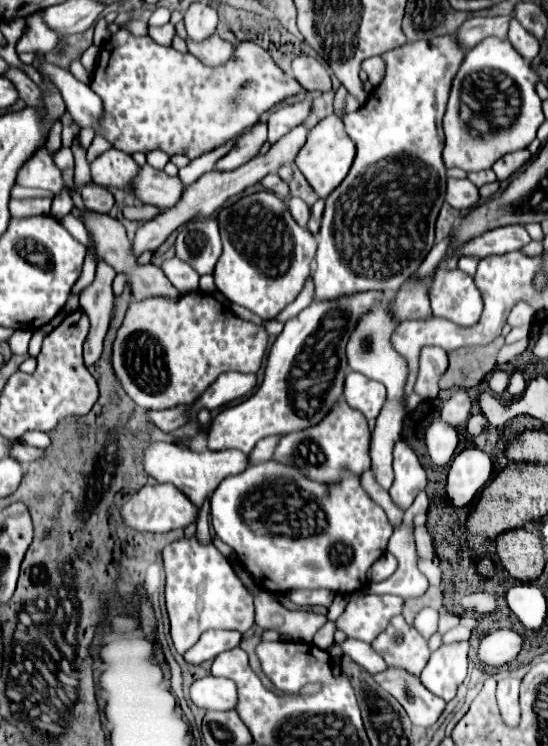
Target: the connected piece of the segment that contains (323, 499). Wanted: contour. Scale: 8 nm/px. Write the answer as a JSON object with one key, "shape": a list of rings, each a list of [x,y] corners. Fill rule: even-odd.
{"shape":[[[270,459],[268,463],[256,463],[256,465],[250,465],[246,471],[242,471],[240,475],[234,475],[234,477],[226,477],[218,487],[216,491],[212,493],[210,497],[210,515],[212,515],[212,527],[216,531],[216,535],[228,543],[238,561],[246,567],[246,571],[250,573],[250,577],[254,579],[254,583],[270,593],[286,593],[286,591],[292,591],[292,589],[330,589],[334,593],[340,593],[340,595],[348,595],[348,593],[354,593],[354,591],[360,591],[366,587],[366,571],[368,567],[384,555],[386,551],[386,545],[388,545],[388,539],[392,535],[392,527],[386,519],[386,513],[382,511],[380,505],[376,505],[370,495],[362,489],[360,485],[360,475],[348,475],[348,471],[344,471],[344,479],[340,479],[340,483],[336,483],[336,487],[324,487],[320,483],[312,483],[312,479],[304,479],[304,473],[302,471],[296,471],[296,467],[292,465],[286,465],[286,463],[276,463],[274,459]]]}

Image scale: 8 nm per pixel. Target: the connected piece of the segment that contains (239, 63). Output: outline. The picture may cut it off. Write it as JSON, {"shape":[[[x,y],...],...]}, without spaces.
{"shape":[[[120,27],[120,31],[112,35],[100,51],[100,61],[92,73],[90,87],[104,103],[104,139],[108,139],[116,149],[128,155],[160,149],[170,157],[186,155],[188,159],[196,159],[216,147],[222,147],[226,141],[258,123],[260,115],[270,111],[274,105],[306,91],[254,41],[234,45],[232,59],[224,67],[208,67],[192,53],[180,53],[172,47],[158,45],[150,37],[134,37],[124,27]]]}

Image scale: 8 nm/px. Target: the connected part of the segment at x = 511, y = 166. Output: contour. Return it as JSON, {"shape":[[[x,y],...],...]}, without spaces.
{"shape":[[[522,149],[522,151],[514,151],[514,153],[508,153],[504,155],[502,159],[498,159],[494,163],[494,173],[498,177],[498,181],[506,181],[510,175],[514,175],[524,163],[528,163],[532,157],[532,153],[528,149]]]}

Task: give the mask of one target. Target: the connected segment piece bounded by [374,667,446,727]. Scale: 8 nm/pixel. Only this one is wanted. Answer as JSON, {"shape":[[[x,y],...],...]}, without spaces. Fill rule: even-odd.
{"shape":[[[390,667],[388,671],[378,673],[374,677],[380,683],[380,687],[384,687],[390,695],[394,695],[398,699],[398,703],[406,709],[406,713],[414,725],[420,725],[420,727],[434,725],[446,707],[444,699],[432,695],[420,683],[418,677],[410,675],[404,669]]]}

